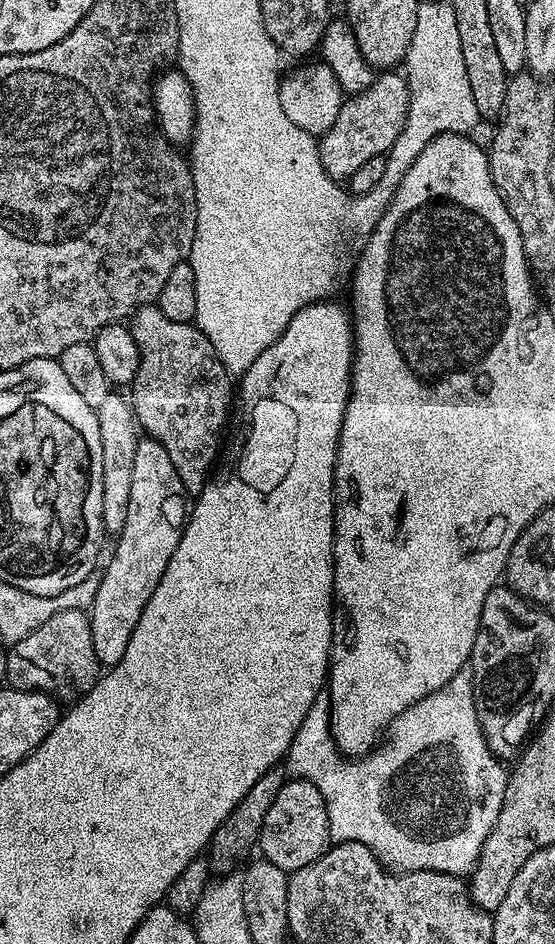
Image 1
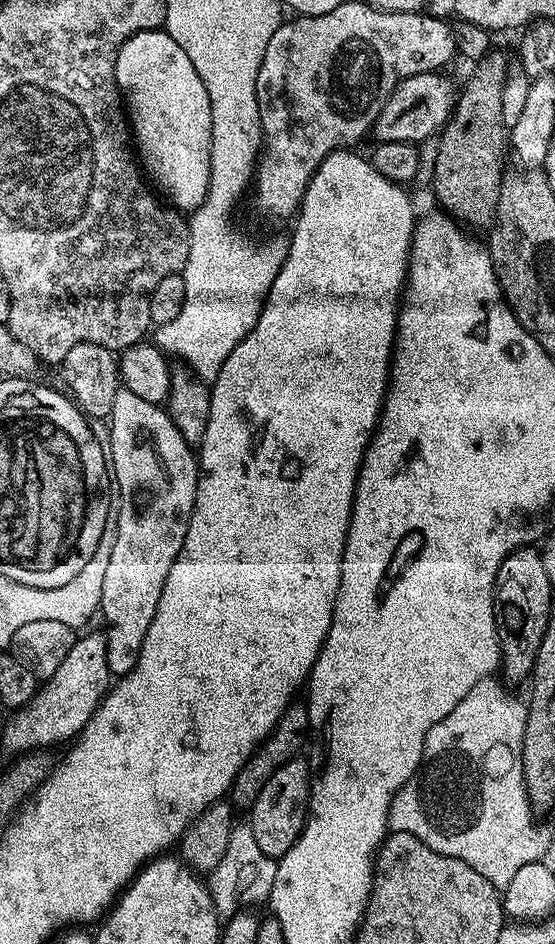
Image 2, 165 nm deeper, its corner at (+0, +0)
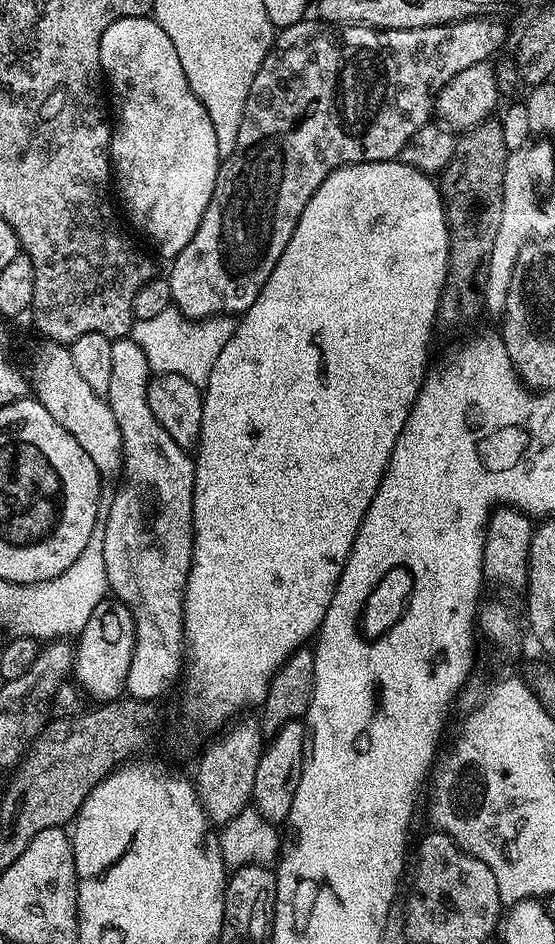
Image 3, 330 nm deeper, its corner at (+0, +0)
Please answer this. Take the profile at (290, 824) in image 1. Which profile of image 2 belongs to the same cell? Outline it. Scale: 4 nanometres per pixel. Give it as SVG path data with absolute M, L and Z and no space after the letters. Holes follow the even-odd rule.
M297 758L286 762L286 766L278 766L278 770L274 770L274 774L270 778L270 782L266 782L266 786L262 786L262 794L258 794L258 798L252 803L250 815L252 815L252 840L256 843L255 851L265 858L279 858L286 854L286 850L290 850L290 846L294 846L294 842L302 834L304 829L304 817L308 815L308 791L312 789L310 779L310 767L304 761L304 758Z

